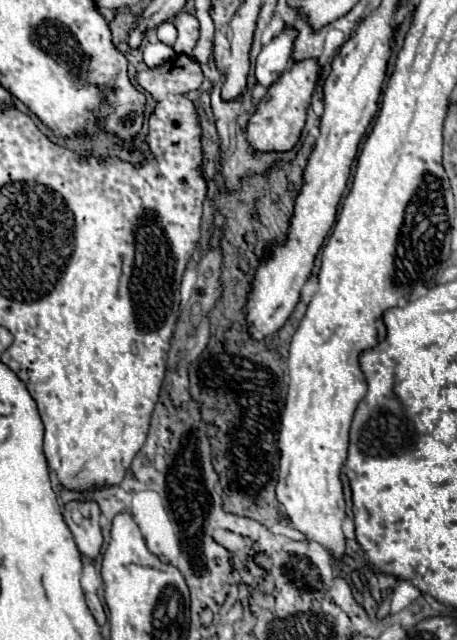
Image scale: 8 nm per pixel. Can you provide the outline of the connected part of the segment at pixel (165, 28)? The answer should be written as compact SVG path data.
M162 22L162 24L156 28L156 36L158 36L164 44L172 46L174 40L176 40L176 28L172 26L172 22Z

